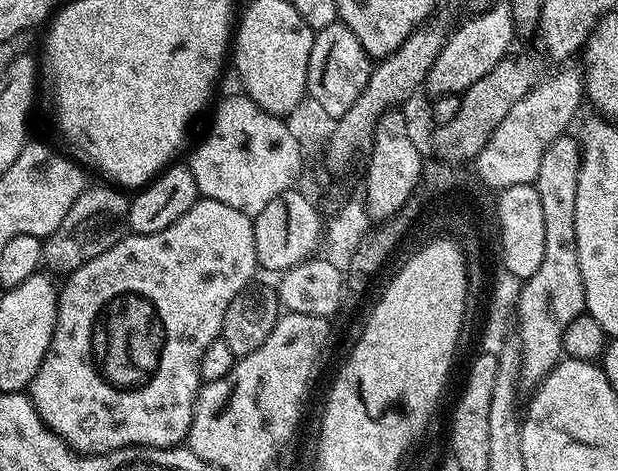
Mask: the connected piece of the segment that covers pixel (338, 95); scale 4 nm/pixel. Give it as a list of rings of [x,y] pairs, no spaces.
[[[341,20],[328,24],[328,28],[317,31],[312,44],[312,56],[308,56],[308,80],[306,88],[309,97],[325,107],[325,111],[337,120],[352,108],[353,102],[360,97],[360,92],[370,79],[372,59],[367,54],[364,44],[356,40],[356,32],[348,28]]]

